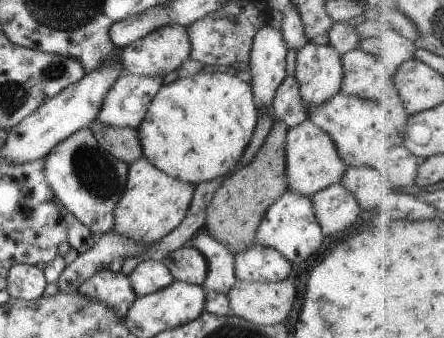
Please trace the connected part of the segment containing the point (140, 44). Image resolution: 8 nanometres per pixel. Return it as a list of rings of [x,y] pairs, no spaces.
[[[165,25],[165,27],[155,29],[149,35],[145,35],[145,37],[126,45],[121,50],[121,65],[123,65],[126,74],[165,77],[168,73],[173,73],[175,69],[179,69],[181,64],[189,58],[191,40],[186,27]]]

